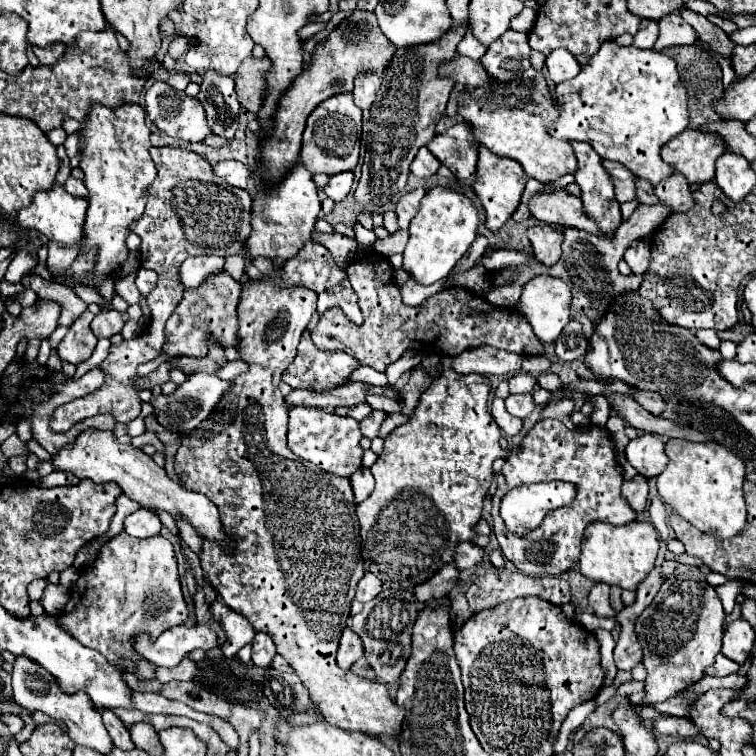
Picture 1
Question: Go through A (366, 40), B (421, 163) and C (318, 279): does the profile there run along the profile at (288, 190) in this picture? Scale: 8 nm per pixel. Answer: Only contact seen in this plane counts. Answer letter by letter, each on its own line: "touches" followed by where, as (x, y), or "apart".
A: touches (279, 180)
B: apart
C: touches (296, 251)

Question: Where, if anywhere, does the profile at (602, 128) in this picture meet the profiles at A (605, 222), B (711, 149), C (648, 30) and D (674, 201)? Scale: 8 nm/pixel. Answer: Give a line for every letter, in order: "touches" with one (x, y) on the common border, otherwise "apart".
A: touches (590, 146)
B: touches (662, 147)
C: touches (642, 48)
D: touches (663, 179)

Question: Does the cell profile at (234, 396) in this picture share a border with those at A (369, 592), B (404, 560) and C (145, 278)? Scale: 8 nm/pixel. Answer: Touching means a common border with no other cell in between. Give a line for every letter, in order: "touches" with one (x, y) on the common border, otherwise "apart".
A: touches (358, 583)
B: touches (359, 537)
C: apart

